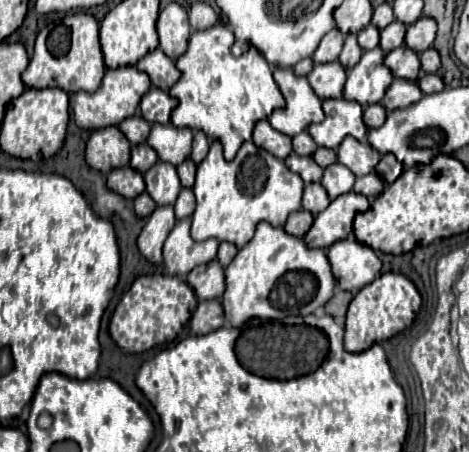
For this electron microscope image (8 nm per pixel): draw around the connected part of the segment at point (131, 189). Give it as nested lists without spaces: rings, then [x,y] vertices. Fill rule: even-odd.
[[[120,167],[120,169],[114,169],[110,175],[108,175],[108,187],[126,197],[126,199],[134,199],[138,197],[142,191],[144,191],[144,181],[142,181],[142,173],[138,173],[136,169],[130,169],[130,167]]]

